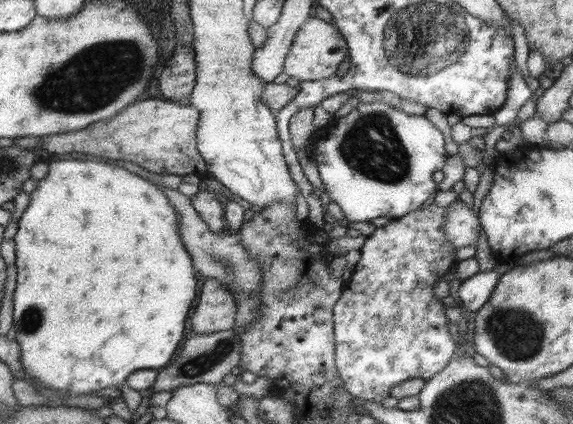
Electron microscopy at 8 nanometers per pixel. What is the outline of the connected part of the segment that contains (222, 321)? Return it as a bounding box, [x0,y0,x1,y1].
[188,280,237,335]

